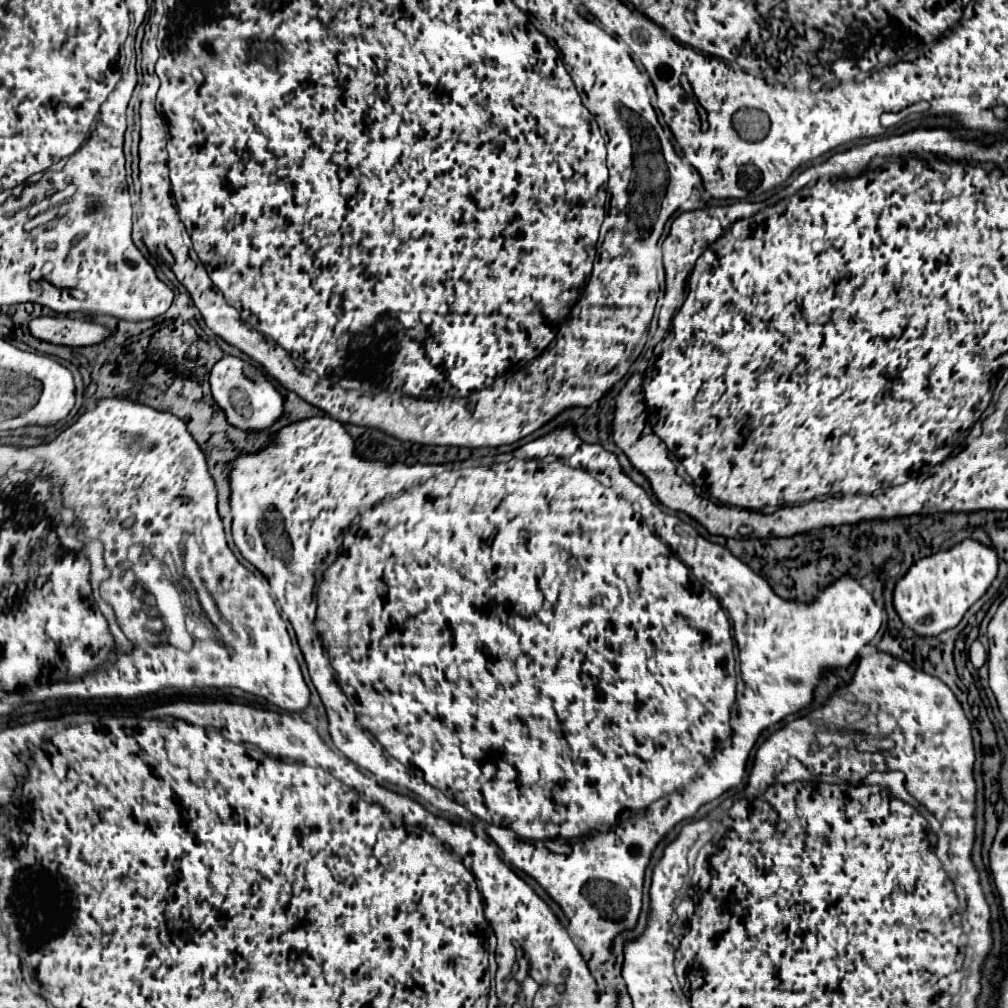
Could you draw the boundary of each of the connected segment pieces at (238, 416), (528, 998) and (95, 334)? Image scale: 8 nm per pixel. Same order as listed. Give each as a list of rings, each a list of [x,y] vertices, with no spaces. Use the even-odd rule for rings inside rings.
[[[223,355],[213,365],[209,383],[217,405],[227,415],[227,421],[239,429],[247,429],[247,431],[265,429],[283,413],[283,397],[277,393],[277,389],[263,377],[261,371],[257,371],[253,365],[249,365],[239,357]]]
[[[527,973],[525,975],[525,979],[523,979],[523,983],[521,983],[521,993],[523,993],[523,997],[525,997],[525,1007],[531,1007],[531,1003],[533,1003],[533,995],[537,993],[537,989],[539,989],[539,985],[533,981],[533,977]]]
[[[35,317],[29,323],[29,329],[37,339],[69,347],[95,345],[109,335],[109,329],[105,329],[103,325],[73,317]]]

